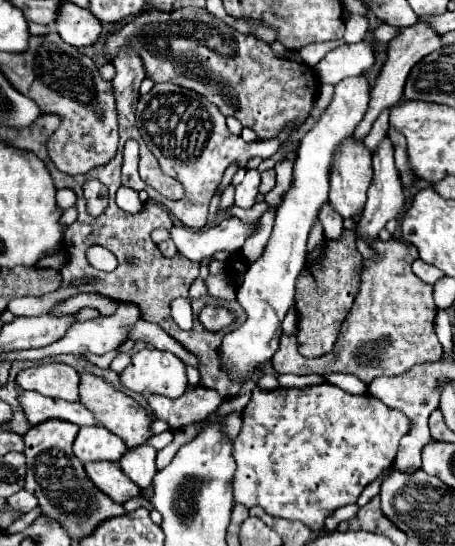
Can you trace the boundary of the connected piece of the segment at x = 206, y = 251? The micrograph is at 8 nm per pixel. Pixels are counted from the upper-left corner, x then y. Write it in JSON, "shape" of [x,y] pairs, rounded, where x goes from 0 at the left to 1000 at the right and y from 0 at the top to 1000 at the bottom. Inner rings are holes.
{"shape":[[[495,399],[481,414],[459,414],[451,421],[380,414],[371,429],[398,465],[442,480],[451,469],[468,469],[481,458],[530,458],[538,440],[565,425],[565,414],[569,403],[543,410],[525,399]]]}

